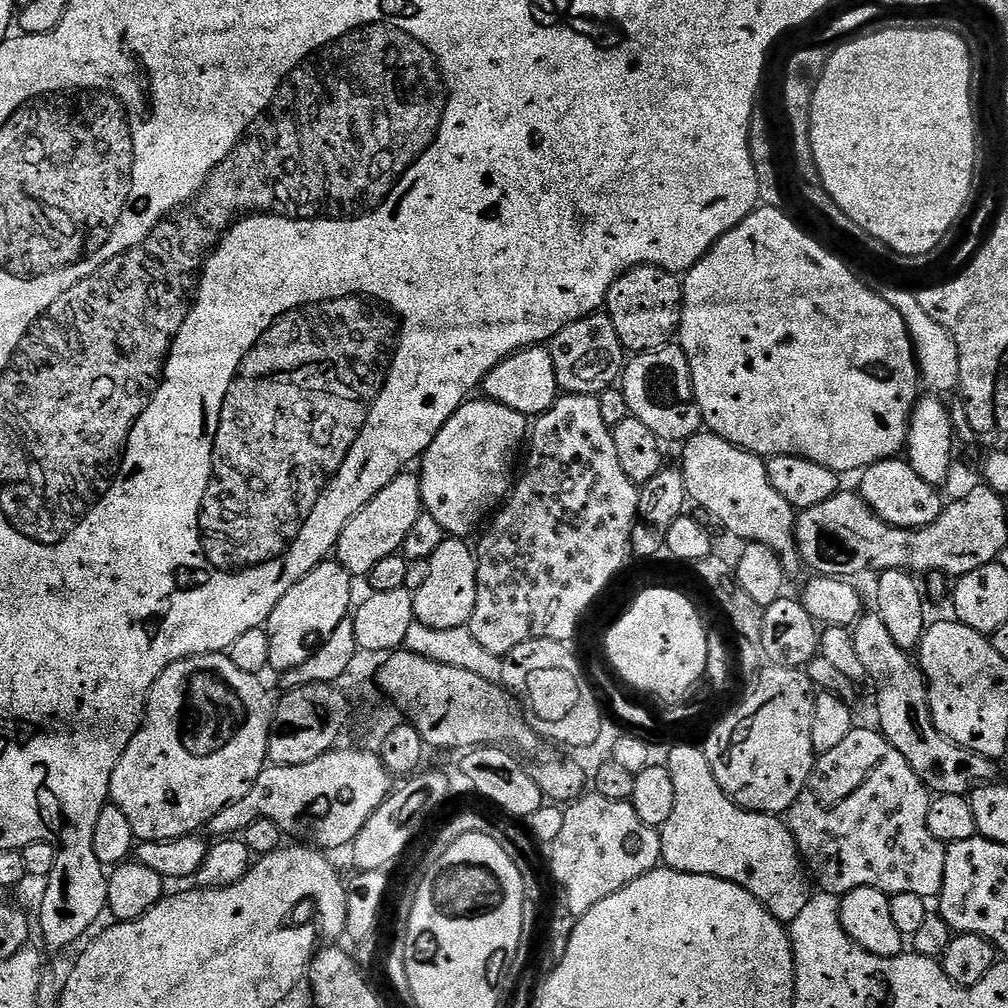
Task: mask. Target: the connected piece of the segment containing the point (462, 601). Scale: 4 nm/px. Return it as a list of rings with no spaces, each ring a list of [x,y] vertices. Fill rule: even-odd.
[[[460,538],[444,541],[427,557],[430,575],[426,583],[413,595],[415,623],[430,630],[454,630],[471,625],[474,606],[478,598],[476,554],[473,545]]]

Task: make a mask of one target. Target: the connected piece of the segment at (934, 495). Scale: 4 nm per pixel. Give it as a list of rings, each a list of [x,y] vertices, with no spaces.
[[[907,459],[880,460],[863,469],[860,478],[858,494],[868,503],[870,510],[874,510],[874,514],[878,514],[878,518],[882,518],[890,526],[925,528],[944,512],[946,500],[941,489],[937,485],[927,484],[922,474],[918,474],[918,470],[914,470]]]

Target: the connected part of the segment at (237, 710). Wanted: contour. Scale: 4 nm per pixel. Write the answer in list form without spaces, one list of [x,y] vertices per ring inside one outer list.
[[[211,652],[205,656],[187,656],[166,666],[166,670],[162,670],[162,674],[148,691],[140,728],[134,734],[126,754],[122,754],[118,766],[114,766],[114,774],[110,778],[110,790],[108,791],[111,803],[116,804],[118,810],[122,810],[122,814],[126,814],[126,818],[130,822],[130,830],[134,830],[137,841],[177,840],[183,836],[199,833],[212,821],[214,814],[218,814],[218,810],[238,802],[238,798],[246,798],[246,794],[250,794],[254,782],[258,782],[258,778],[264,773],[264,769],[269,763],[268,743],[274,727],[274,712],[270,704],[268,708],[268,692],[260,685],[260,679],[259,675],[251,676],[246,674],[246,670],[238,670],[238,666],[234,666],[231,658],[222,652]]]

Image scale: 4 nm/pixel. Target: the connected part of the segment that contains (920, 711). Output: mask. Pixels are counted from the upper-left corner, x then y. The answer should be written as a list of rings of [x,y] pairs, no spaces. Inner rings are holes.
[[[874,614],[861,615],[852,632],[854,650],[862,662],[865,677],[876,687],[876,712],[880,715],[879,731],[910,762],[910,770],[918,774],[929,793],[941,796],[968,796],[982,784],[997,779],[993,761],[976,752],[958,746],[936,729],[932,721],[932,707],[928,705],[928,682],[919,663],[894,643],[894,638],[882,626],[882,618]],[[912,659],[912,660],[911,660]]]

